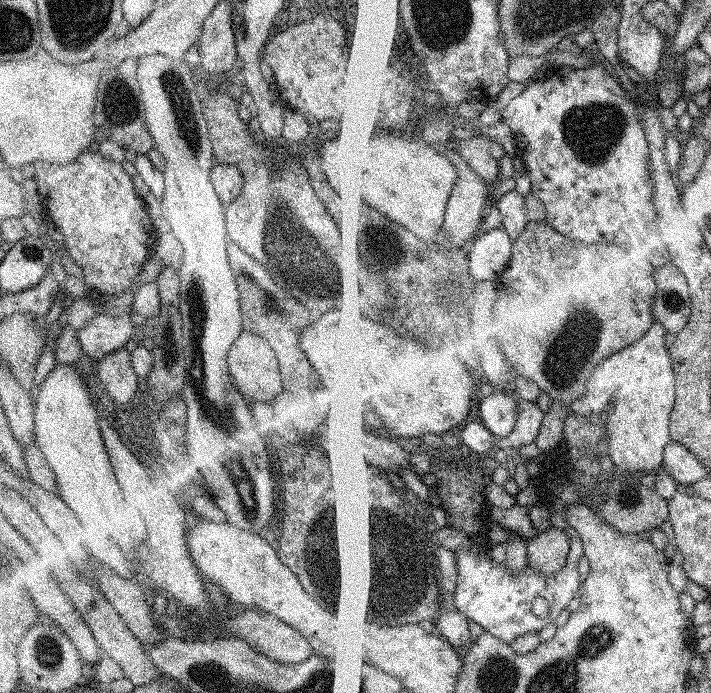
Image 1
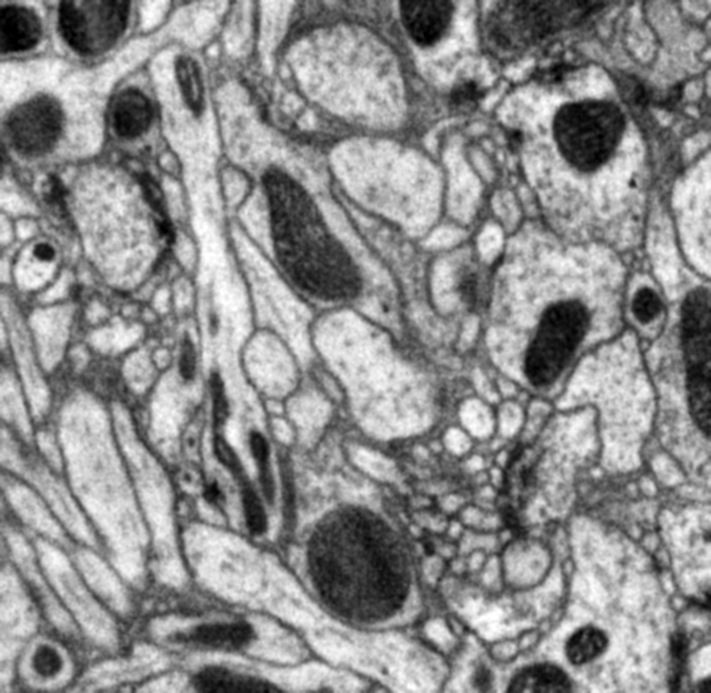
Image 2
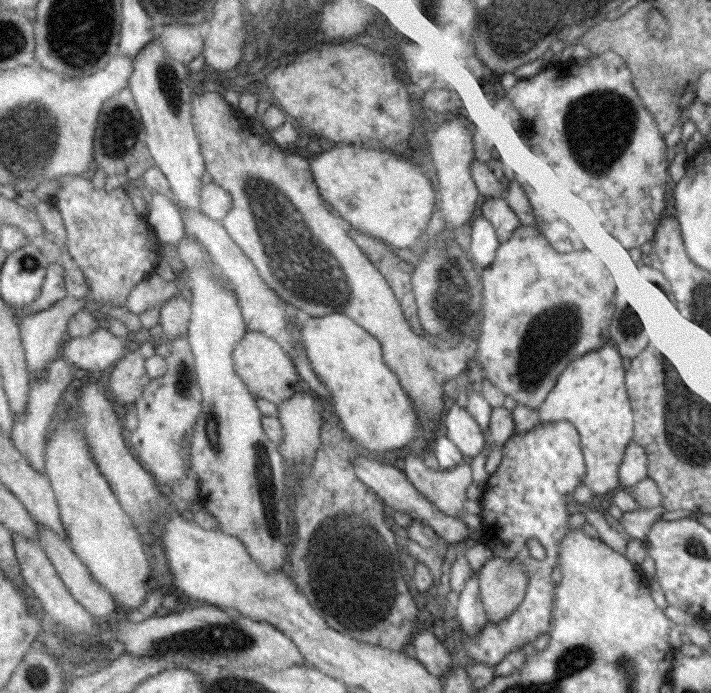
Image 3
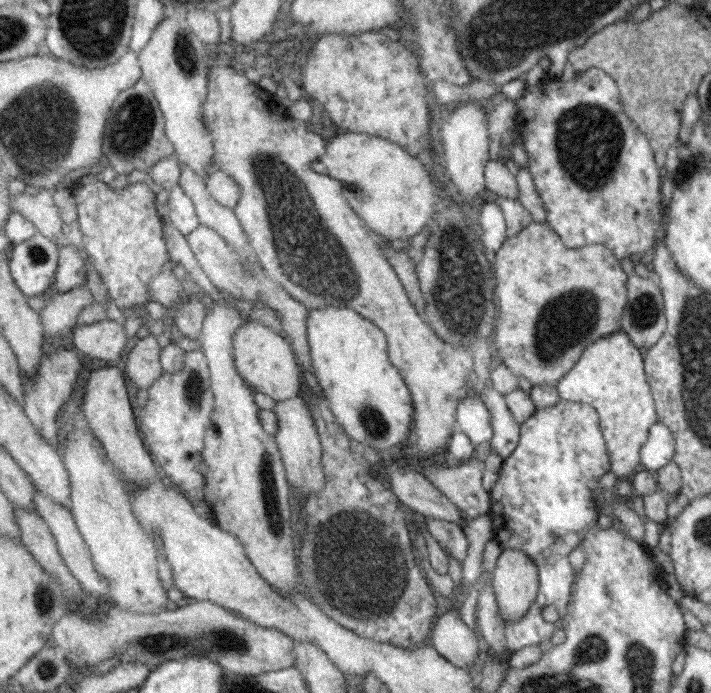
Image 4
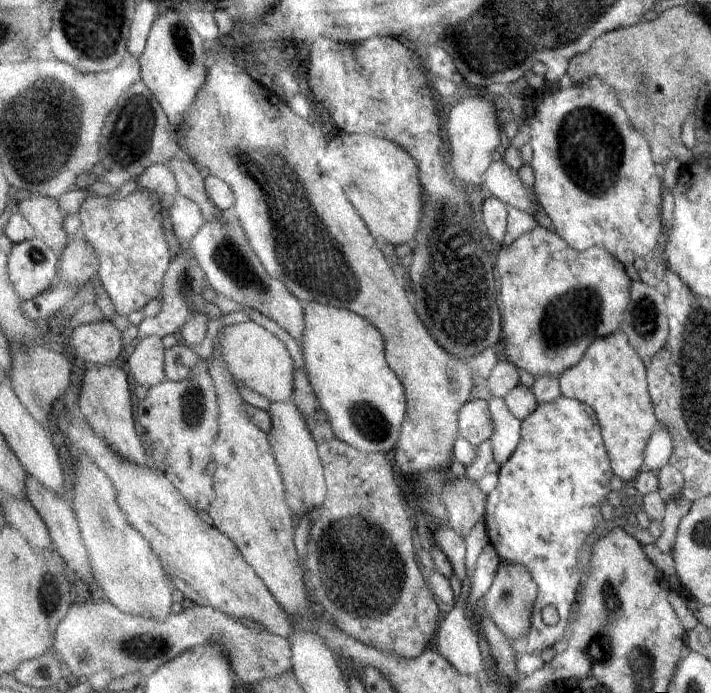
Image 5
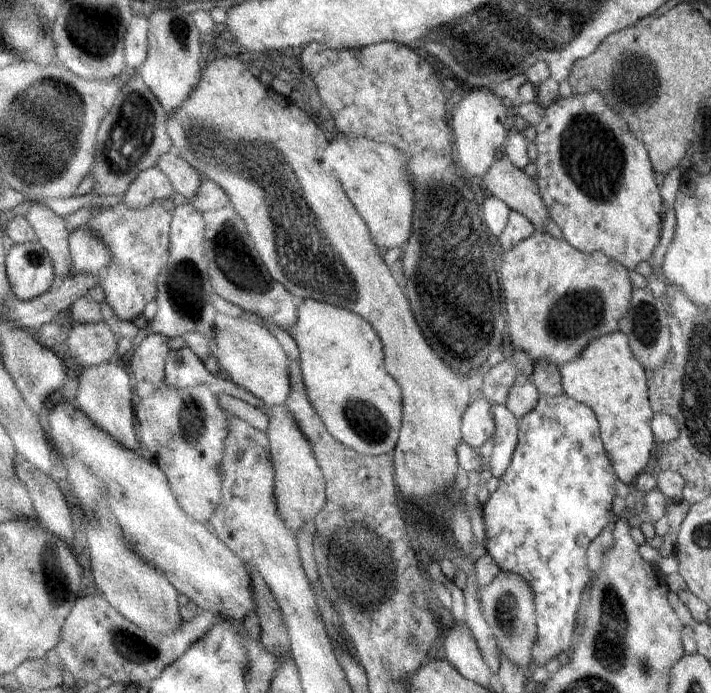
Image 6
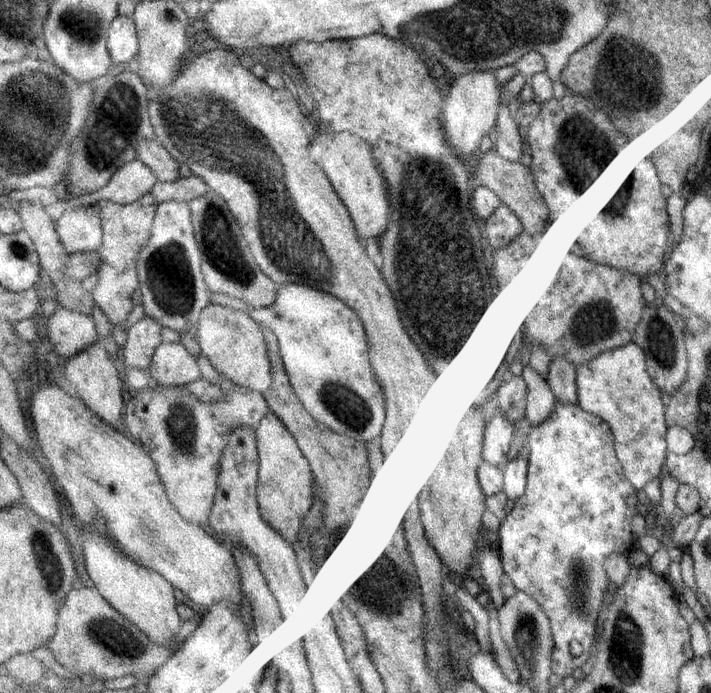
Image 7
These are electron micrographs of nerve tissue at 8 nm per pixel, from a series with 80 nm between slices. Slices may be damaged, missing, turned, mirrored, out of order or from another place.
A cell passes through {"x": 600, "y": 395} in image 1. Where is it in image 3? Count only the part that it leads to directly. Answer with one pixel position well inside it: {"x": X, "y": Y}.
{"x": 593, "y": 392}

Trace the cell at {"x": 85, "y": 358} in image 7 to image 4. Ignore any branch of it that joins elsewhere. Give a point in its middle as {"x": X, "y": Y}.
{"x": 107, "y": 407}

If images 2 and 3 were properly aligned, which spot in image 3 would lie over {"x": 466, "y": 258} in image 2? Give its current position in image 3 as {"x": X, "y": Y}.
{"x": 457, "y": 266}

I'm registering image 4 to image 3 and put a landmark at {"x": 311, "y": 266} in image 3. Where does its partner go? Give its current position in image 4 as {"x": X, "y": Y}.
{"x": 320, "y": 258}

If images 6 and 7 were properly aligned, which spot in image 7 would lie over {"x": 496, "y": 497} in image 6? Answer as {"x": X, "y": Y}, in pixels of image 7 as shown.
{"x": 513, "y": 510}

